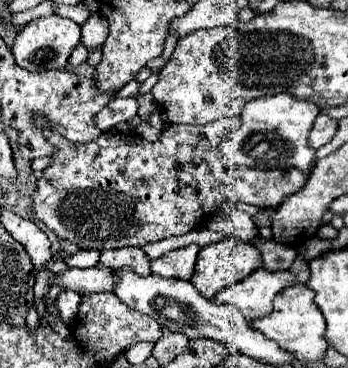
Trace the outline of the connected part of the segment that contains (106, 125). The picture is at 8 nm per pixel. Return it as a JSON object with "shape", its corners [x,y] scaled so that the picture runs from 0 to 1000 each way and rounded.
{"shape":[[[322,266],[276,315],[270,315],[270,337],[276,348],[287,348],[293,359],[328,353],[333,337],[345,332],[368,332],[374,321],[385,321],[397,304],[397,277],[391,266]]]}

